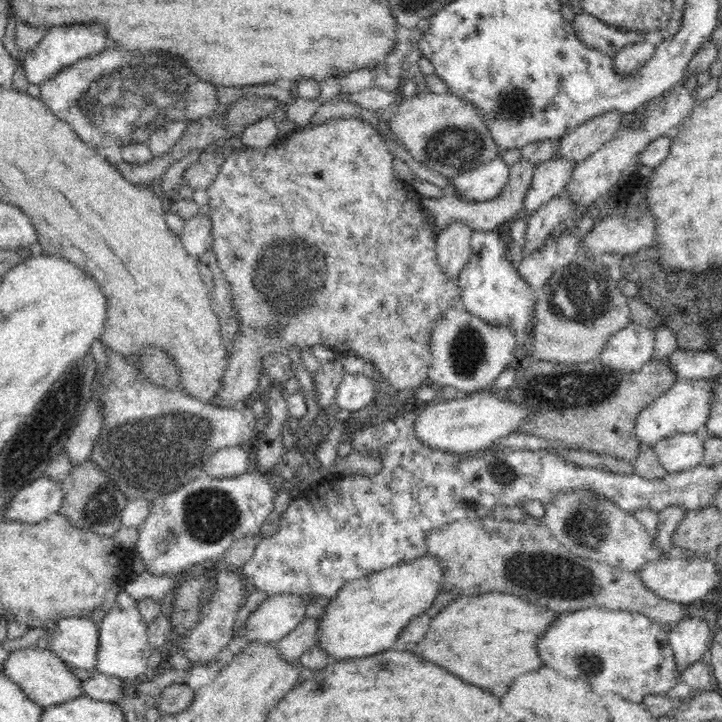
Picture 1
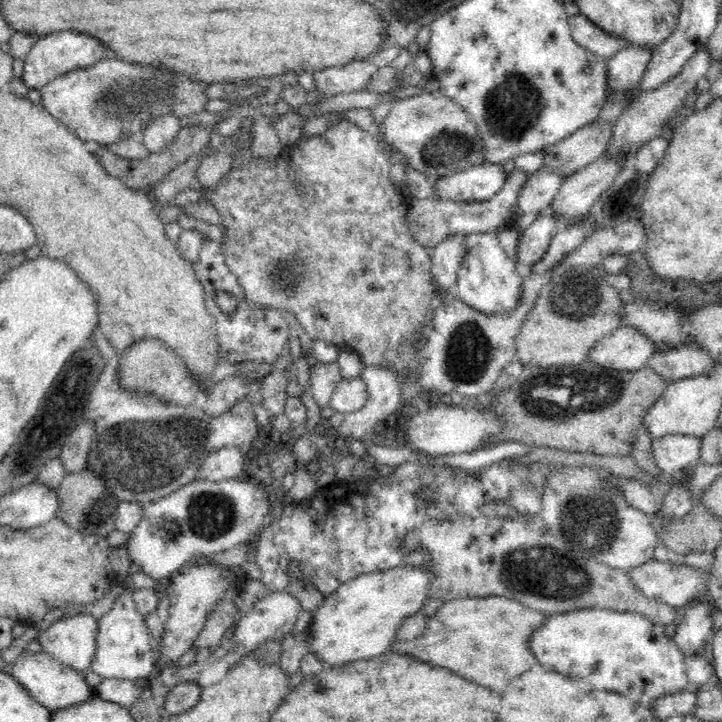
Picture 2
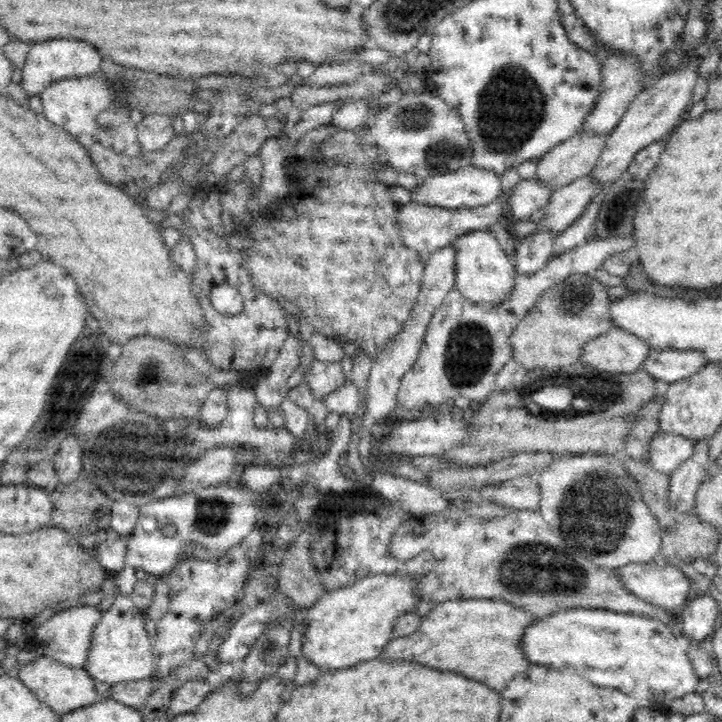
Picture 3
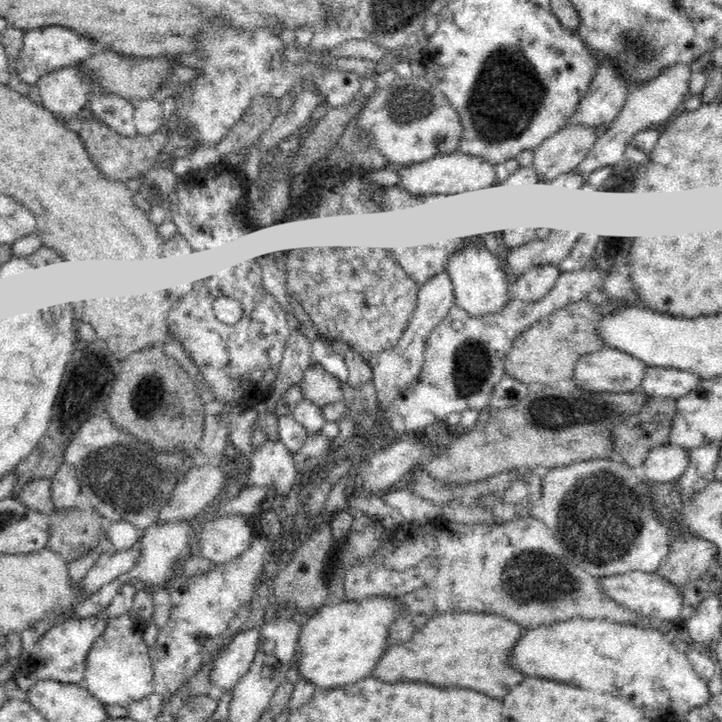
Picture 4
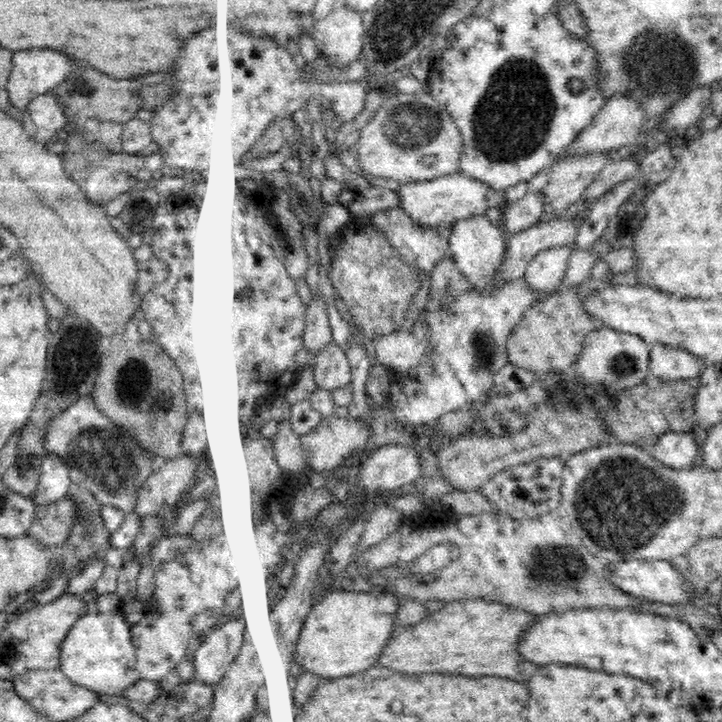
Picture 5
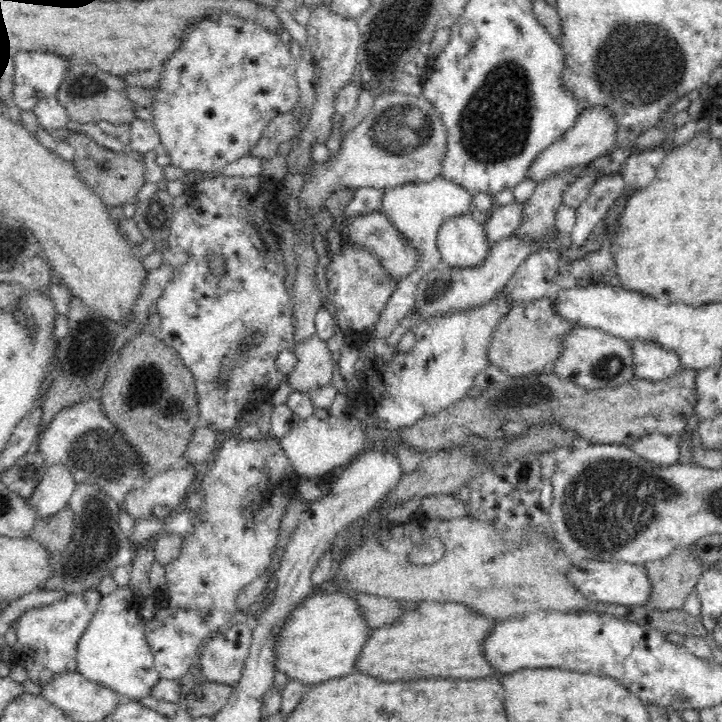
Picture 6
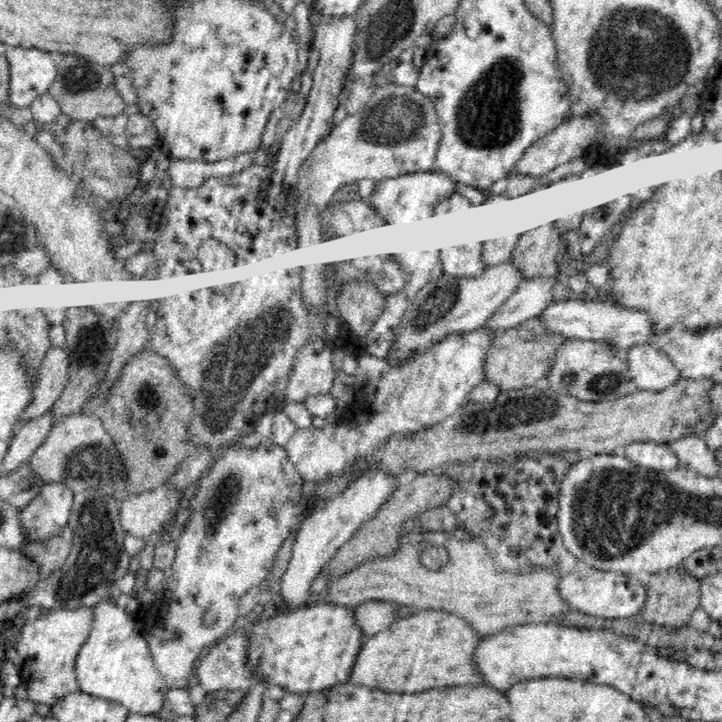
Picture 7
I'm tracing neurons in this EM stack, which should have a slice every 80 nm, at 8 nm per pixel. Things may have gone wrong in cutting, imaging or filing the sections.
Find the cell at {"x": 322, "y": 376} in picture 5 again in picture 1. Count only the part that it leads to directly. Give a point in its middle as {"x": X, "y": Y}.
{"x": 330, "y": 375}

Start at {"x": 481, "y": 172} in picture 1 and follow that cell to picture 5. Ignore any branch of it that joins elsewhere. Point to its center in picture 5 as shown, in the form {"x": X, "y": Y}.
{"x": 446, "y": 199}

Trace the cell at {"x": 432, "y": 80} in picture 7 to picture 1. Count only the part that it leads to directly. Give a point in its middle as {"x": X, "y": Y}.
{"x": 505, "y": 48}

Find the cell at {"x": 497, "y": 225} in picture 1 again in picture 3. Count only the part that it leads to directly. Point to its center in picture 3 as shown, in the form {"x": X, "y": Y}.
{"x": 426, "y": 228}

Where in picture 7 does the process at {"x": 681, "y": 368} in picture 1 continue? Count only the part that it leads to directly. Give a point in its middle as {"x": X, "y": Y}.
{"x": 651, "y": 370}

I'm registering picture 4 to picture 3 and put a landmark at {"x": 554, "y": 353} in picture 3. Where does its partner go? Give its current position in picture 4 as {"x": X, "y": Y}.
{"x": 555, "y": 369}

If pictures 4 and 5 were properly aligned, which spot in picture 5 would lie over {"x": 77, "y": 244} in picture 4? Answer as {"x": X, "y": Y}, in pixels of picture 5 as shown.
{"x": 59, "y": 265}

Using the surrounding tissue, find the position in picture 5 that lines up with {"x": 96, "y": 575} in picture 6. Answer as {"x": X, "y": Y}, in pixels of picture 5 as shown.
{"x": 82, "y": 576}

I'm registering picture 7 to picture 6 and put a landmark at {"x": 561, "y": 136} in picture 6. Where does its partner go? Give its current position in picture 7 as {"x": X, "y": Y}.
{"x": 559, "y": 125}

